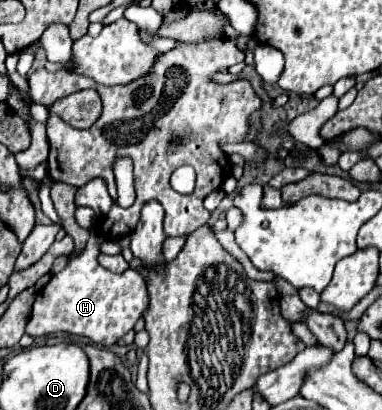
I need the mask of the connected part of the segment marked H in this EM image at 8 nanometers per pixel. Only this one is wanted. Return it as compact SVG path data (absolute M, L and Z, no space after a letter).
M92 227L90 230L90 239L87 242L85 251L77 259L71 259L67 263L67 267L61 273L53 275L51 281L37 293L37 299L33 303L33 311L31 311L29 323L25 327L25 333L27 335L31 335L31 337L45 337L45 335L51 335L51 333L71 333L71 335L87 337L87 339L91 339L97 345L111 347L127 331L133 329L133 325L135 325L137 319L141 319L141 313L149 305L149 293L147 293L147 287L145 287L141 275L135 273L133 269L127 269L121 275L103 269L97 263L97 255L100 254L99 248L105 238L101 234L96 233L95 229L95 227Z

